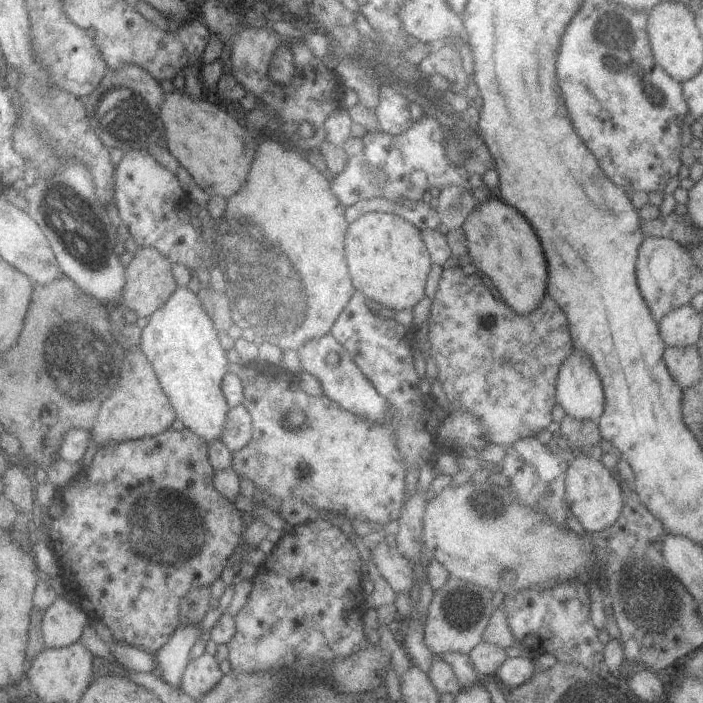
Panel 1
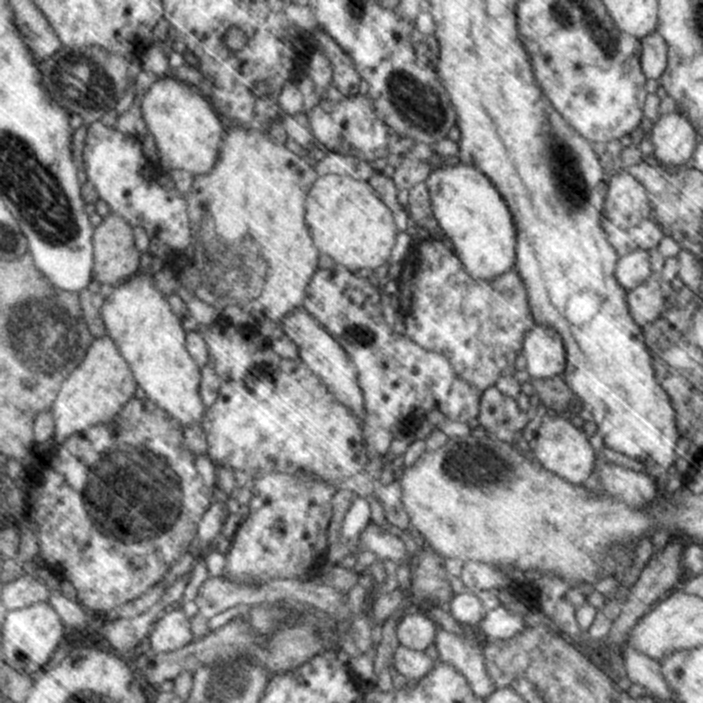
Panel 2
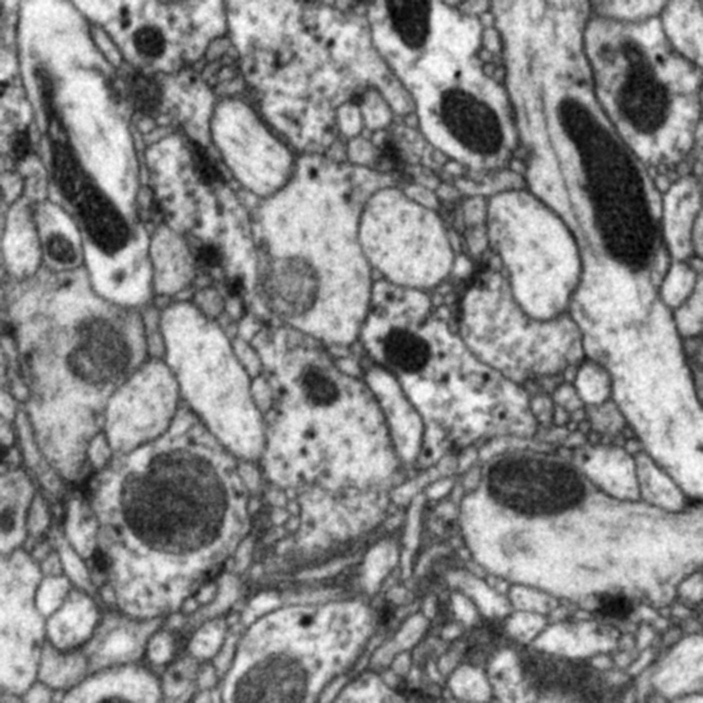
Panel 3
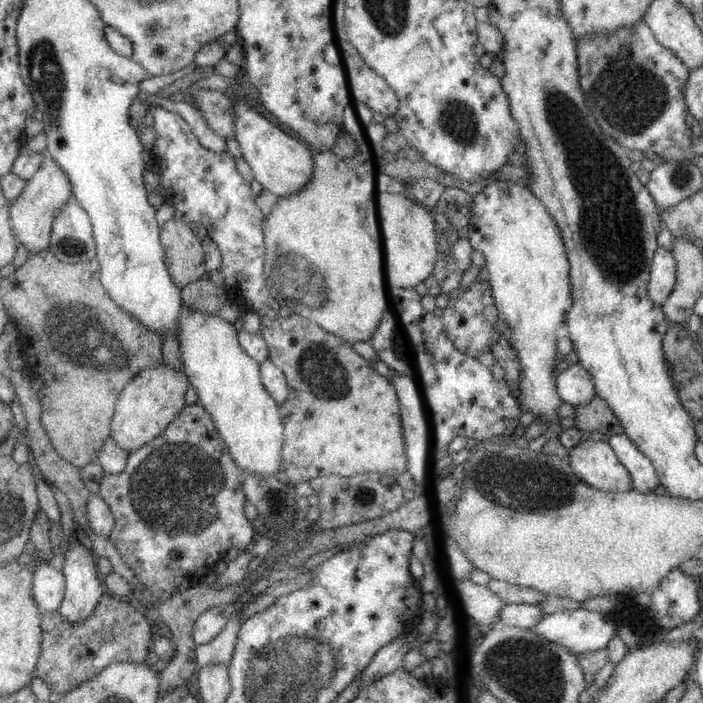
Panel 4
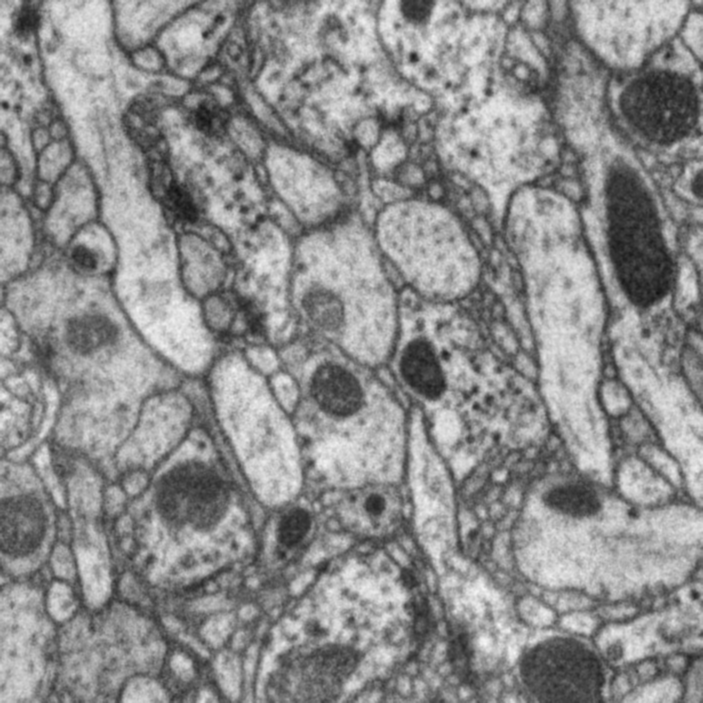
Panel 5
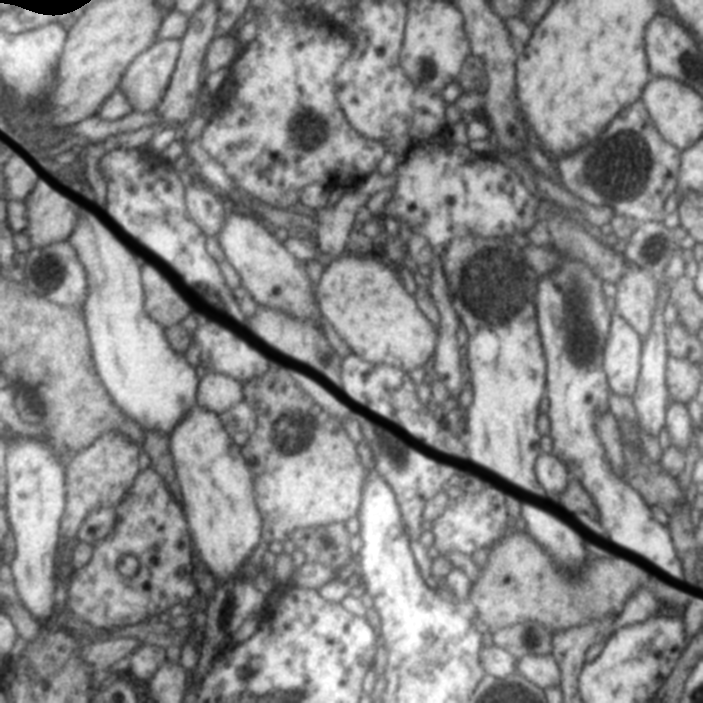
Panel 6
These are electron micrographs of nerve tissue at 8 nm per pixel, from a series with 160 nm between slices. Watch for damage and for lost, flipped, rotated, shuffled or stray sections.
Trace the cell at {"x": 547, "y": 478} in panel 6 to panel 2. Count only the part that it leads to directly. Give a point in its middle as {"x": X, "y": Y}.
{"x": 543, "y": 349}

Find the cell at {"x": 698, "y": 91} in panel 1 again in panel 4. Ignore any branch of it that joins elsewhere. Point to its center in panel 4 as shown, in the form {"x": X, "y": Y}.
{"x": 701, "y": 85}

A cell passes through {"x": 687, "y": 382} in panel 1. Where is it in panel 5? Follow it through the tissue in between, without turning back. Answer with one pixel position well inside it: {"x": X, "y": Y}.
{"x": 700, "y": 246}

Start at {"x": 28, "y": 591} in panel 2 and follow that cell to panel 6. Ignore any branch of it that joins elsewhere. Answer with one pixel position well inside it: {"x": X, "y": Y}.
{"x": 2, "y": 632}

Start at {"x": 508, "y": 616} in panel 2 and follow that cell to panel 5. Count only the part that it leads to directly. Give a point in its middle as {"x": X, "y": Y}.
{"x": 685, "y": 626}

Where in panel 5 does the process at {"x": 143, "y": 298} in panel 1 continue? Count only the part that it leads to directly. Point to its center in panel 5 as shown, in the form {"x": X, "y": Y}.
{"x": 203, "y": 268}

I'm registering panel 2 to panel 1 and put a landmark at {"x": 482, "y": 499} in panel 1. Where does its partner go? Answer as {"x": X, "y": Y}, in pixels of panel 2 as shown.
{"x": 449, "y": 456}

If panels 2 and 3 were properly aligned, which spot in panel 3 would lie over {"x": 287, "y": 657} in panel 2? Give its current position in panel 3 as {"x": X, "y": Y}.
{"x": 327, "y": 671}

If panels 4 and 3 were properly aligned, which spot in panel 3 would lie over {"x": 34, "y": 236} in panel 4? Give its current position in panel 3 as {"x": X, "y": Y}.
{"x": 28, "y": 244}

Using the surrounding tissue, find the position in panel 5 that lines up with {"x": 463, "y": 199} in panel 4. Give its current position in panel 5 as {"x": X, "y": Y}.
{"x": 500, "y": 209}

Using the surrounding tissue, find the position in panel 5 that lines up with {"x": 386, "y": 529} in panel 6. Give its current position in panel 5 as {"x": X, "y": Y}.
{"x": 431, "y": 490}

